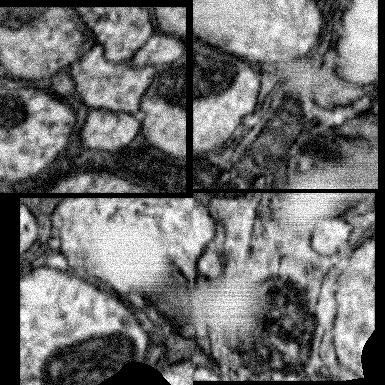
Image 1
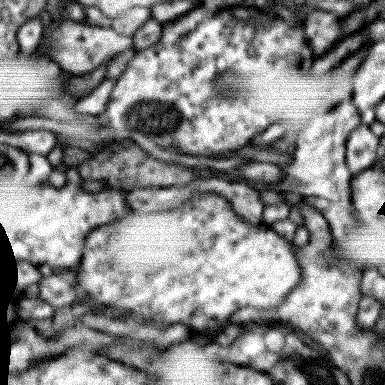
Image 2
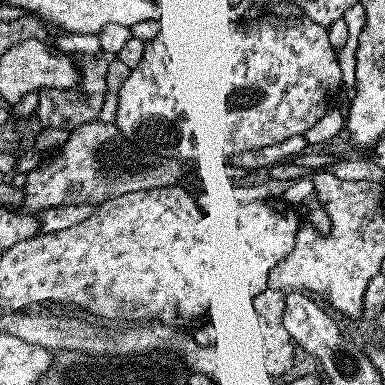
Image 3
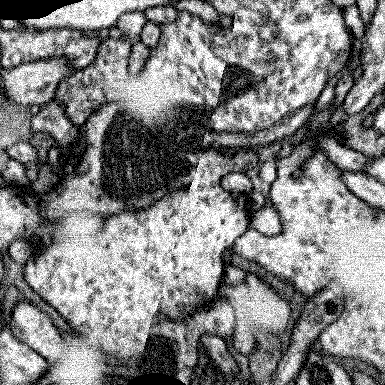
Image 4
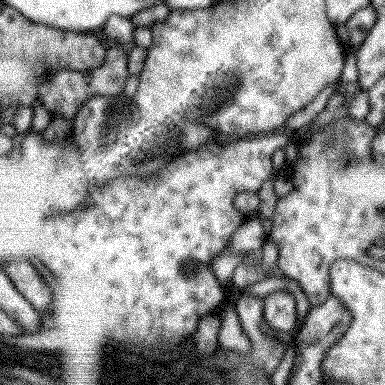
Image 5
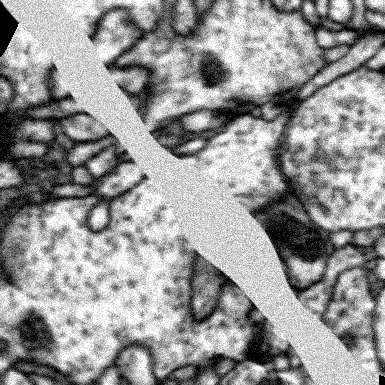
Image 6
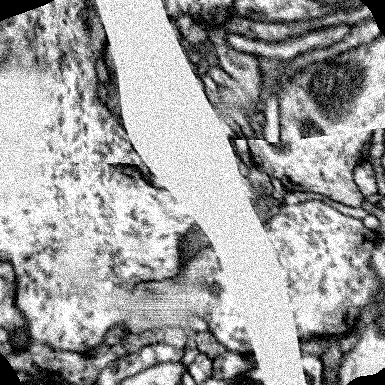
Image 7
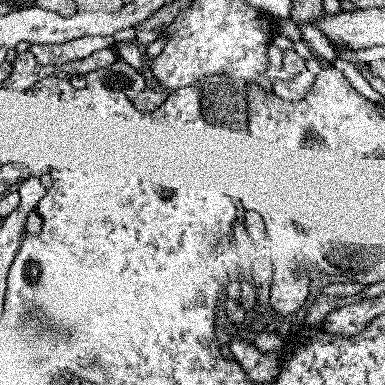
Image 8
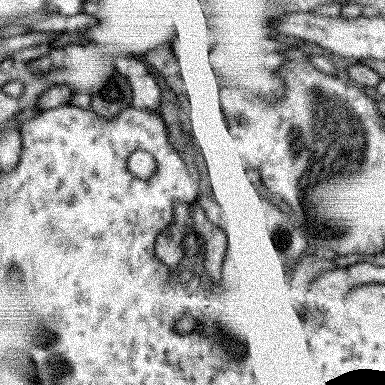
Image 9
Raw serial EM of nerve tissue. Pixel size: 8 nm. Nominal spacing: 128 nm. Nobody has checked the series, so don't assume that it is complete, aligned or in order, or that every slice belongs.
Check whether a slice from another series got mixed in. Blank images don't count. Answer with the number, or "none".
1

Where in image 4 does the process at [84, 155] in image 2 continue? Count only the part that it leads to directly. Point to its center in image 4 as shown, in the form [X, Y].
[22, 151]

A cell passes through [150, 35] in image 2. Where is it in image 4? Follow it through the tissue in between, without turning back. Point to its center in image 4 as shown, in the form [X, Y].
[152, 32]

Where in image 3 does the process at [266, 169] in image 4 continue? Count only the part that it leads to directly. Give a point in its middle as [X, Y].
[301, 190]

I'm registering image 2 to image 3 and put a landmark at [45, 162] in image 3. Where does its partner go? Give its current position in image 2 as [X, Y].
[97, 148]

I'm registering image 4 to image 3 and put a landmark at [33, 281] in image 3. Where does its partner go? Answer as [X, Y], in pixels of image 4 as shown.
[87, 284]

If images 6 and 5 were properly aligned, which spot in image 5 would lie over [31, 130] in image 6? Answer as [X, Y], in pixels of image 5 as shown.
[274, 347]

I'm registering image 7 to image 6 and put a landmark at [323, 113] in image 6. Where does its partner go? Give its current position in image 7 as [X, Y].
[312, 216]

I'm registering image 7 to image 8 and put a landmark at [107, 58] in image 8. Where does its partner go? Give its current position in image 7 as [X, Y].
[169, 334]

